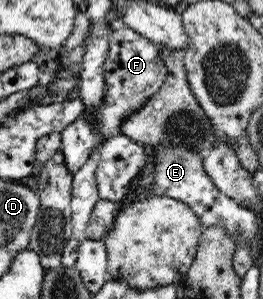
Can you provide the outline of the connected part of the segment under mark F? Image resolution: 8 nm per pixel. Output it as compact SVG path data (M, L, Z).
M122 25L115 28L111 37L109 56L106 61L106 80L109 92L107 92L105 104L95 114L83 112L61 134L61 153L65 168L71 175L85 164L93 148L101 148L103 142L110 138L111 131L121 130L121 121L126 119L133 109L139 108L150 96L153 96L154 92L157 92L167 74L167 69L158 56L158 46L153 42Z

